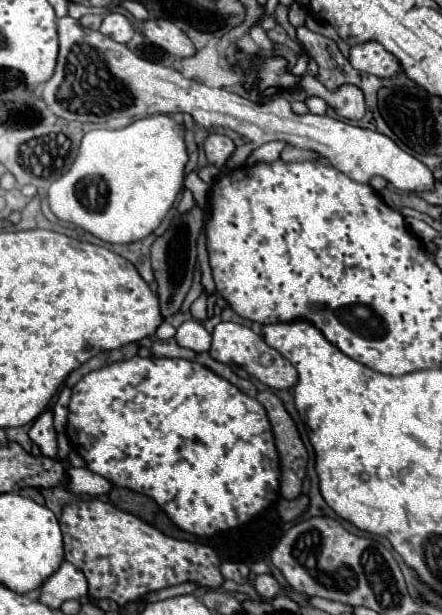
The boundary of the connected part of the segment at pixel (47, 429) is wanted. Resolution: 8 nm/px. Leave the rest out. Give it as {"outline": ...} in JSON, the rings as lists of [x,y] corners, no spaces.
{"outline":[[[44,410],[44,412],[34,420],[34,424],[32,424],[30,432],[28,432],[30,438],[32,438],[32,442],[40,446],[42,454],[44,454],[44,456],[50,456],[50,458],[54,458],[56,452],[58,452],[56,430],[54,430],[54,426],[52,426],[52,418],[54,418],[52,410]]]}

